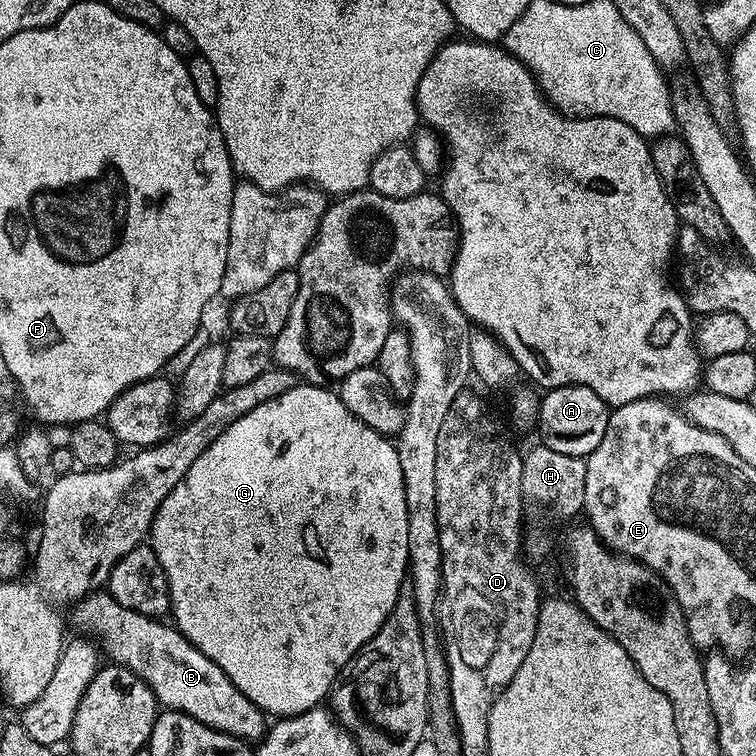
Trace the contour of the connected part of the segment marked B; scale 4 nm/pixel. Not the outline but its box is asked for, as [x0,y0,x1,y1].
[71,590,265,742]

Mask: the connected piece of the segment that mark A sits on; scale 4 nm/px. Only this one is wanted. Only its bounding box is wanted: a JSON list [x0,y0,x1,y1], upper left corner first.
[538,384,610,457]

